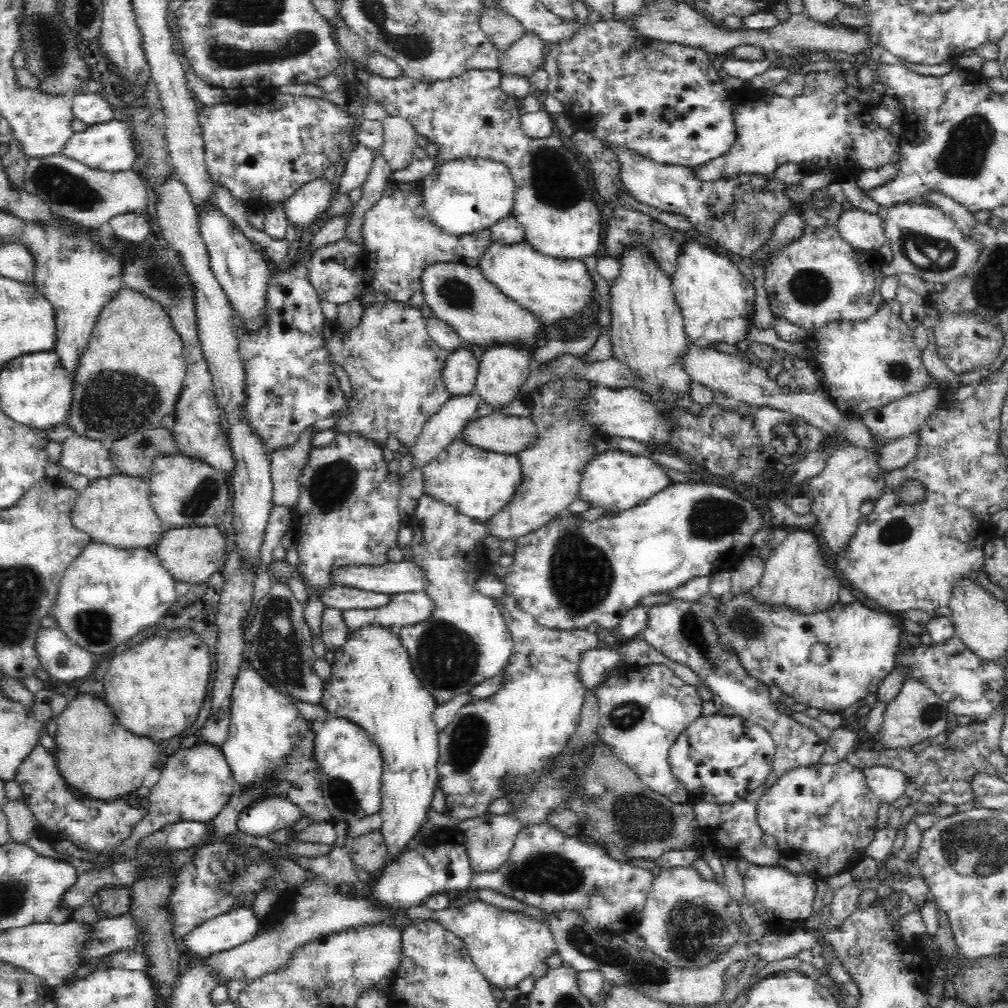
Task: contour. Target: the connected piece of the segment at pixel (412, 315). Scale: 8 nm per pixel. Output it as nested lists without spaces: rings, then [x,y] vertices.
[[[382,298],[366,306],[361,321],[350,331],[333,341],[328,338],[327,350],[332,360],[344,368],[352,387],[345,413],[329,426],[336,435],[353,432],[376,443],[381,449],[386,448],[386,440],[394,436],[404,448],[412,448],[425,422],[451,397],[443,382],[444,365],[450,351],[430,338],[425,318],[421,310],[415,307]]]

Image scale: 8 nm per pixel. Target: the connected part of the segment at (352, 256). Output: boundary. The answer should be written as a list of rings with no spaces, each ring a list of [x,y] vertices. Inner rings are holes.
[[[339,240],[338,243],[321,249],[311,258],[307,272],[319,297],[338,306],[360,297],[360,294],[367,290],[373,275],[366,248],[360,250],[360,247],[348,243],[348,240]]]

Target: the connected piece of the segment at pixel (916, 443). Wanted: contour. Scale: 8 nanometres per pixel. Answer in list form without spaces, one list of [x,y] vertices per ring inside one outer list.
[[[918,432],[899,436],[891,440],[882,450],[882,458],[877,460],[884,470],[893,471],[900,469],[915,458],[920,446],[920,435]]]

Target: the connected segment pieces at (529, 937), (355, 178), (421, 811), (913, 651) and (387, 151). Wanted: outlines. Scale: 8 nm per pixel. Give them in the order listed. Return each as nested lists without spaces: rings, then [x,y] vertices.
[[[477,899],[463,906],[449,906],[444,910],[430,910],[424,904],[412,906],[409,918],[436,920],[454,932],[464,943],[478,970],[494,988],[517,988],[518,982],[528,978],[538,962],[544,962],[557,950],[556,941],[547,923],[520,911],[508,911]]]
[[[354,144],[348,161],[341,172],[338,182],[338,193],[347,194],[354,188],[360,188],[372,162],[373,152],[369,148],[364,148],[361,144]]]
[[[368,624],[349,632],[348,642],[334,654],[331,674],[324,681],[324,692],[320,704],[328,710],[330,716],[346,718],[360,726],[371,740],[380,748],[382,757],[382,776],[380,786],[380,806],[377,814],[382,818],[381,835],[390,861],[402,857],[410,840],[416,837],[422,824],[426,822],[430,803],[438,782],[439,731],[432,721],[436,708],[435,700],[420,684],[410,664],[408,653],[400,644],[397,631],[376,624]]]
[[[905,644],[897,656],[897,666],[904,665],[912,667],[908,677],[924,679],[930,685],[930,689],[951,706],[952,713],[960,718],[969,718],[976,722],[984,721],[1001,701],[1004,662],[982,659],[968,647],[960,654],[946,655],[941,645],[918,644],[912,647]]]
[[[392,115],[383,120],[382,156],[394,171],[408,168],[416,145],[416,129],[409,120]]]

